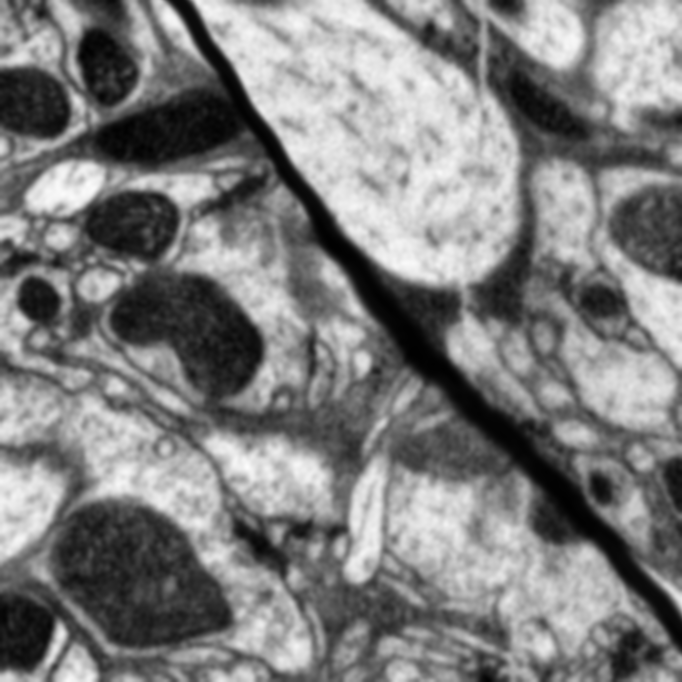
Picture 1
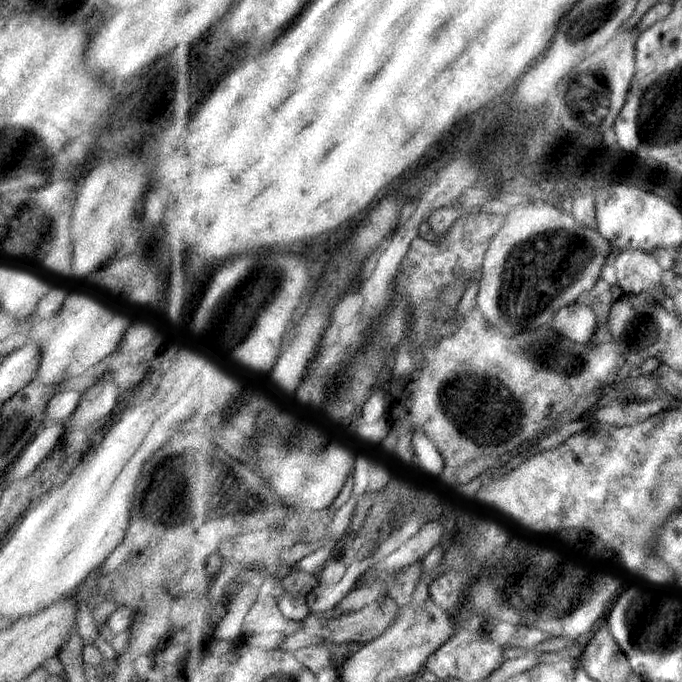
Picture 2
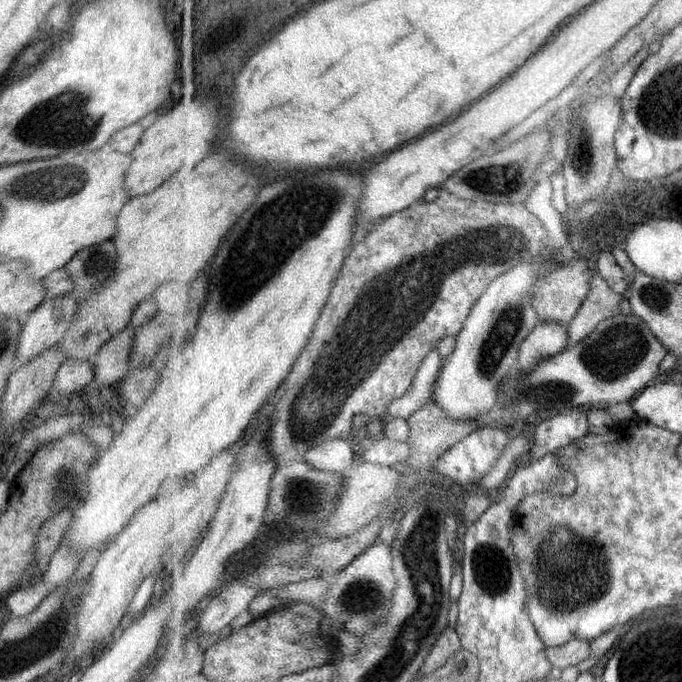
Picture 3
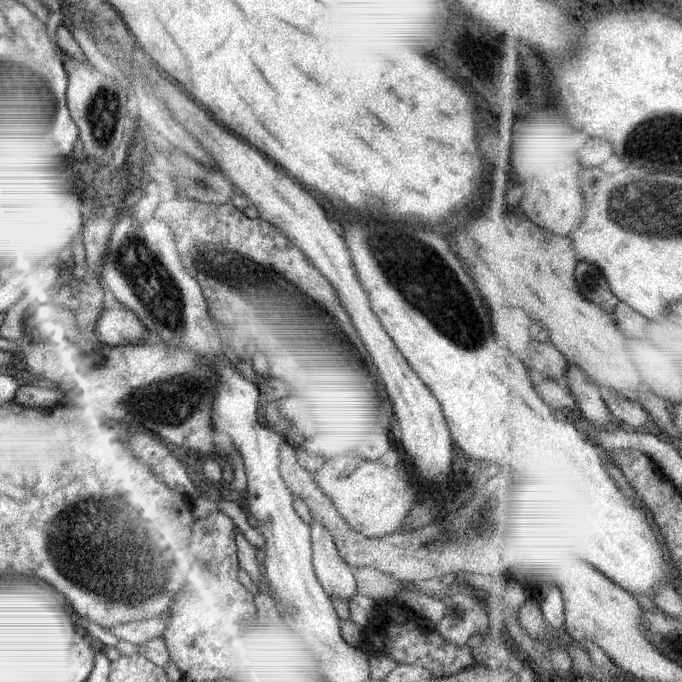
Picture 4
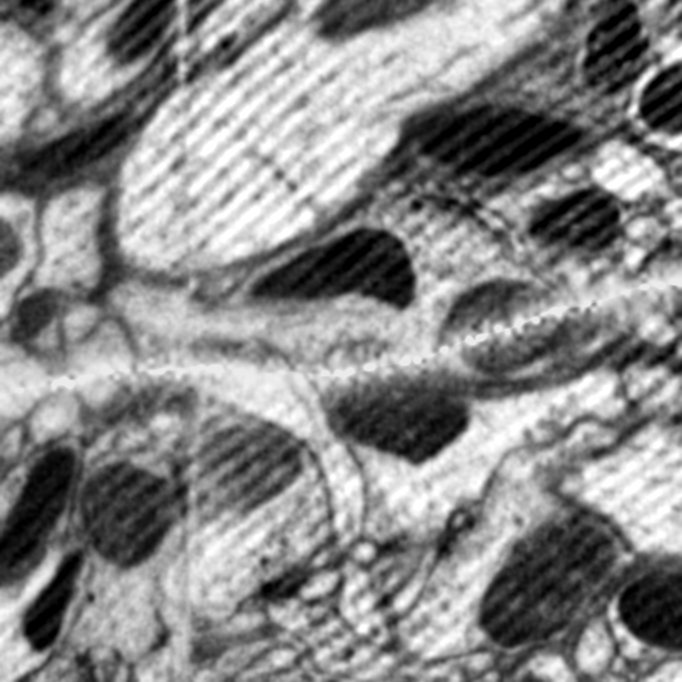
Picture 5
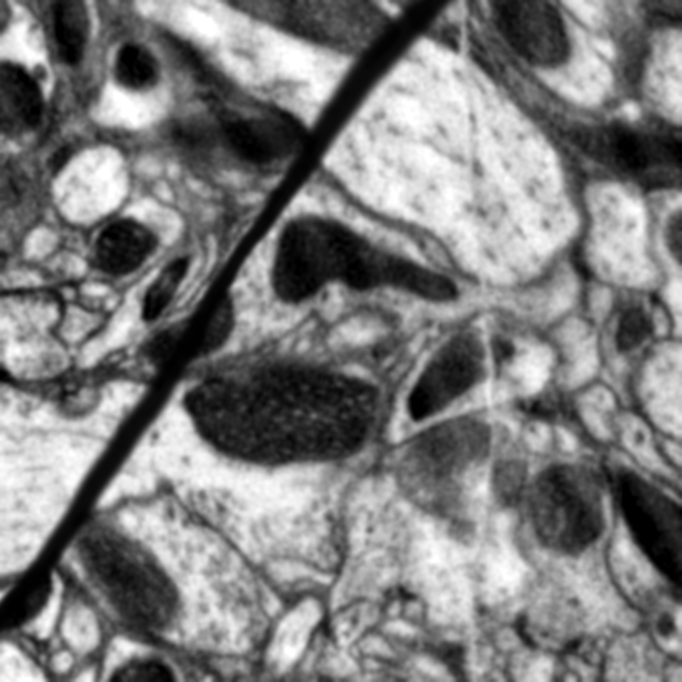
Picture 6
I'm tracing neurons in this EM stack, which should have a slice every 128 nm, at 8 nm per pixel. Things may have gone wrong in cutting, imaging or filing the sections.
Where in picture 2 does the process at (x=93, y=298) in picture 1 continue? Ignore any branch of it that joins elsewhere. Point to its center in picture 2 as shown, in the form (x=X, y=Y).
(x=577, y=321)

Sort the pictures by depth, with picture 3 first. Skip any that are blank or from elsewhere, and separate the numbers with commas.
3, 4, 2, 1, 5, 6

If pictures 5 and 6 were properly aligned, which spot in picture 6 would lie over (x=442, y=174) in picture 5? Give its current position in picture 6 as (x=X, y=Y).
(x=263, y=182)

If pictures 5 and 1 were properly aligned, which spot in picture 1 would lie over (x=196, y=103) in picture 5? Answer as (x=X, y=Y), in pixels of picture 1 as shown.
(x=468, y=94)

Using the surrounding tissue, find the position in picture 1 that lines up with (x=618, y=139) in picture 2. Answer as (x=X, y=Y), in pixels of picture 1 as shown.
(x=83, y=132)

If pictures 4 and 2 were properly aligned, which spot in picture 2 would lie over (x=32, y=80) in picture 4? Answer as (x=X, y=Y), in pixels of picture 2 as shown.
(x=662, y=83)

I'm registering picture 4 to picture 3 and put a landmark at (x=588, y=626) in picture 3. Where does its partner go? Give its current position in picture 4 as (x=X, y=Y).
(x=90, y=596)

